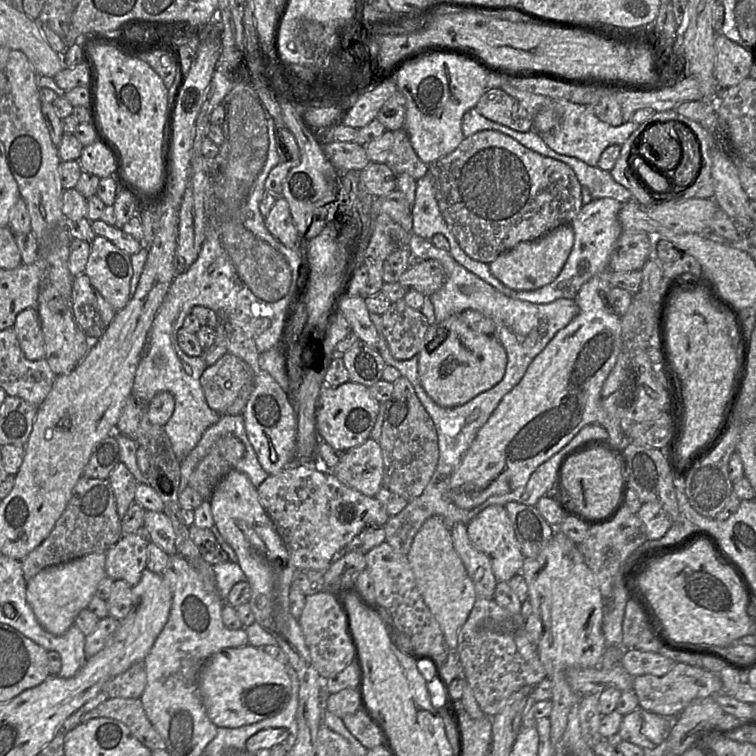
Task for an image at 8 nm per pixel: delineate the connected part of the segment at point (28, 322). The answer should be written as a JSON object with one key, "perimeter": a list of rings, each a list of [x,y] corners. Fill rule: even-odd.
{"perimeter":[[[26,308],[18,313],[13,329],[28,360],[35,361],[45,357],[44,338],[36,308]]]}

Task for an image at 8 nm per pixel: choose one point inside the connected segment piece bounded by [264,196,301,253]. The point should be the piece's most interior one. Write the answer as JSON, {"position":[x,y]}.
{"position":[279,222]}

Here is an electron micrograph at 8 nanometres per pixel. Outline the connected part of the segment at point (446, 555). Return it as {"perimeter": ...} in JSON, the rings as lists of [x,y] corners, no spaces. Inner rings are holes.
{"perimeter":[[[438,516],[428,518],[415,535],[407,555],[425,604],[439,623],[448,650],[456,650],[458,631],[477,599],[474,585],[454,549],[451,530]]]}

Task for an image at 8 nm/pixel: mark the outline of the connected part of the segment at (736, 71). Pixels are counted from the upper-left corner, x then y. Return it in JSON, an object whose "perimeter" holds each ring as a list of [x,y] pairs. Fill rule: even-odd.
{"perimeter":[[[717,33],[714,76],[720,86],[729,88],[750,77],[755,58],[742,46]]]}

